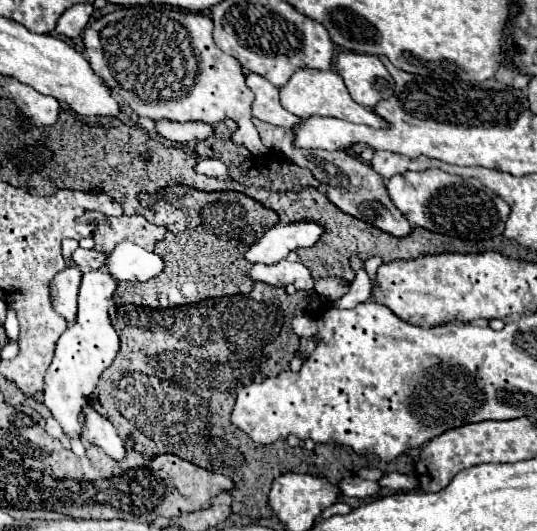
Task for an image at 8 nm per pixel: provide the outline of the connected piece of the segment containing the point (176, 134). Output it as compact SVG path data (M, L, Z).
M157 121L155 131L169 139L169 141L201 141L213 135L213 125L207 123L171 123L171 121Z

